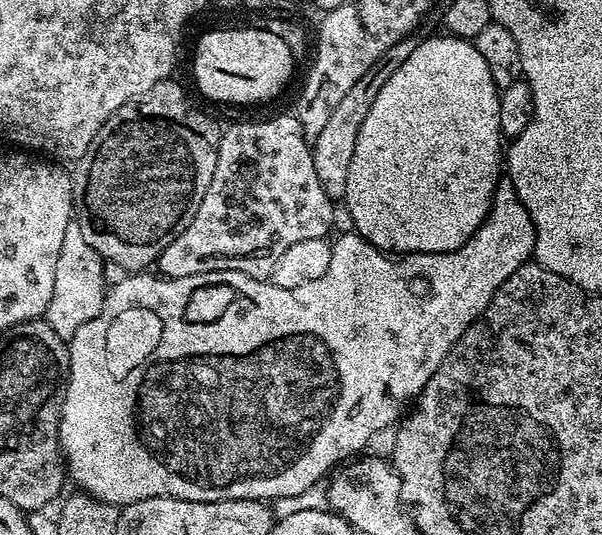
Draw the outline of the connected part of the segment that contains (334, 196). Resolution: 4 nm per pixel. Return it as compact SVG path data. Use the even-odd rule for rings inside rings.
M407 37L392 45L392 49L388 49L388 53L384 53L384 57L380 57L380 61L376 61L376 65L372 65L372 69L368 69L368 73L364 73L364 77L360 77L360 81L356 81L348 93L344 93L344 97L340 97L340 105L332 109L332 117L328 117L324 129L320 129L320 133L312 140L312 165L316 165L316 178L330 200L345 200L348 173L352 165L352 153L356 151L356 137L360 137L360 125L364 125L364 117L368 117L368 109L372 109L372 101L376 101L376 93L380 93L384 81L388 81L390 74L400 69L408 57L412 57L412 49L418 45L419 40L414 37Z

